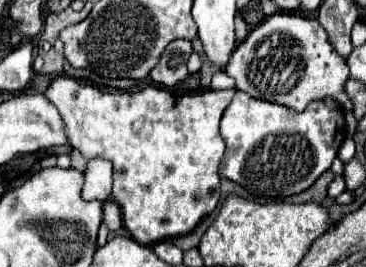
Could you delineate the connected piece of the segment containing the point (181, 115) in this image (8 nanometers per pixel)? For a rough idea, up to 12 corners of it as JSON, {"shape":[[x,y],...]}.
{"shape":[[236,88],[46,90],[140,244],[220,200]]}

